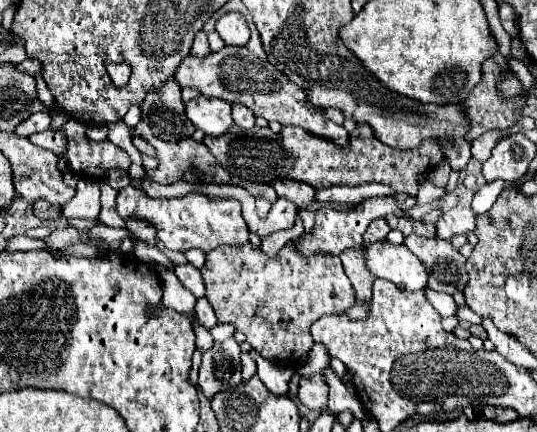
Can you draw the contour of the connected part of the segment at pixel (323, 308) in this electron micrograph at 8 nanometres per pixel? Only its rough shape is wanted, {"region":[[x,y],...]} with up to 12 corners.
{"region":[[252,244],[206,254],[218,324],[274,362],[356,304],[340,258]]}

